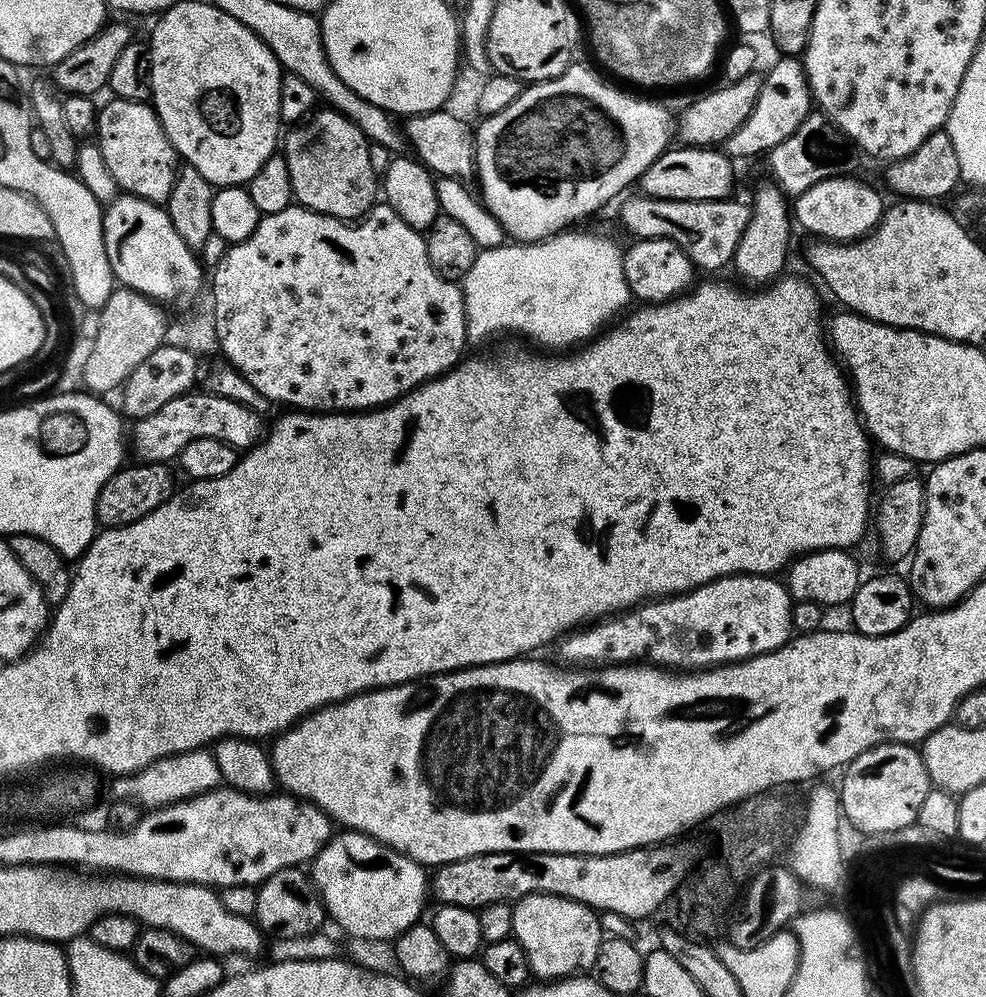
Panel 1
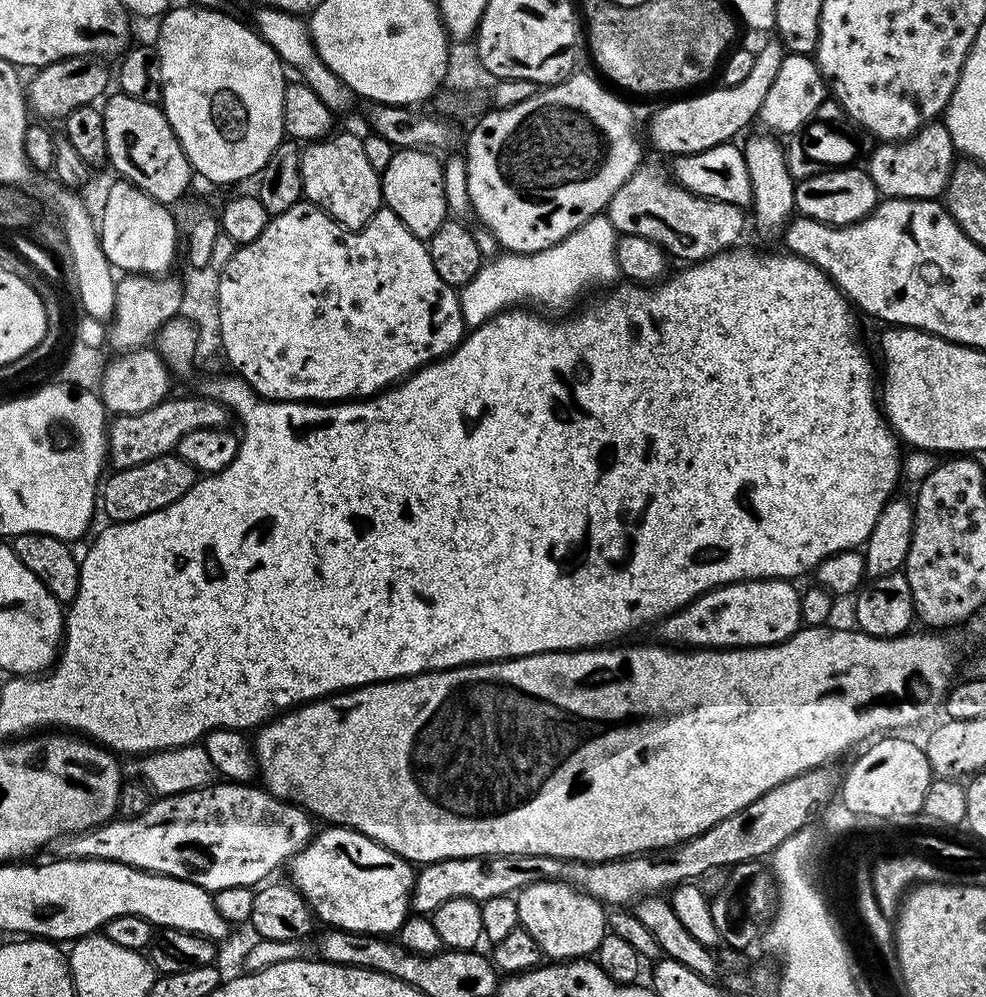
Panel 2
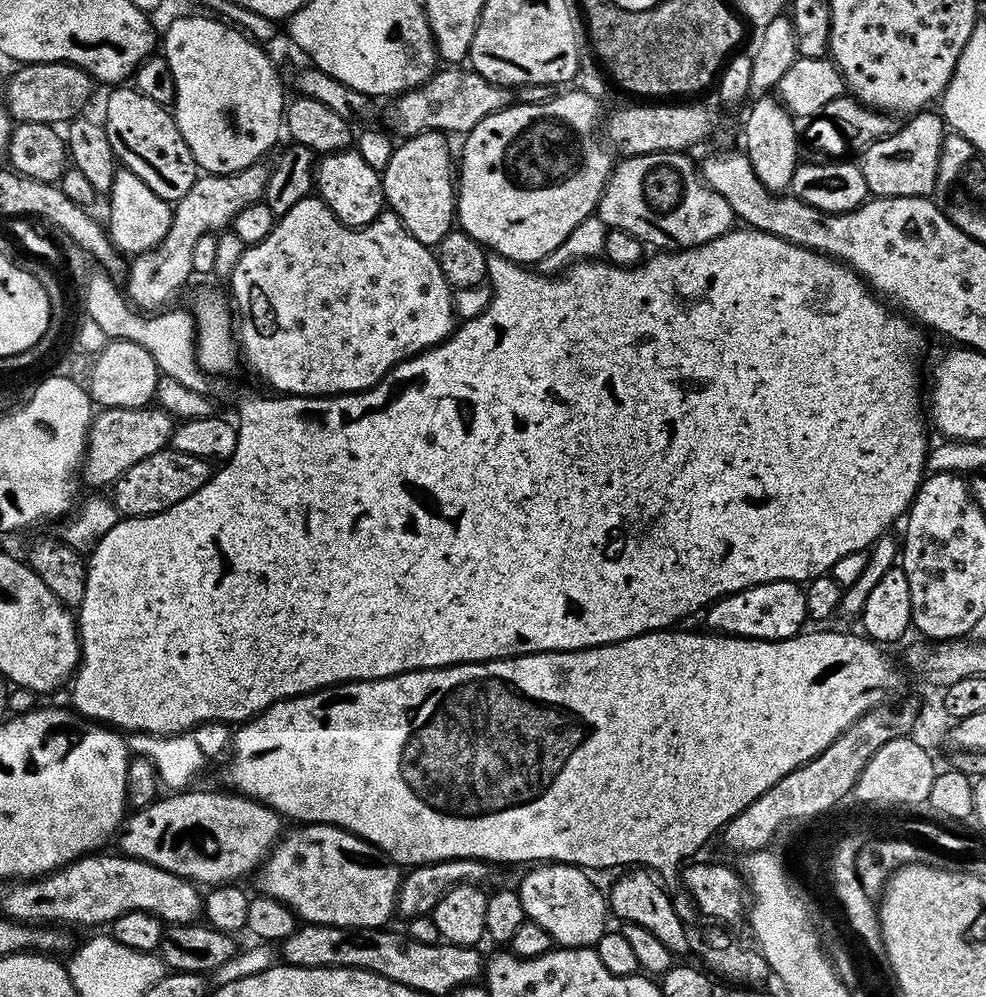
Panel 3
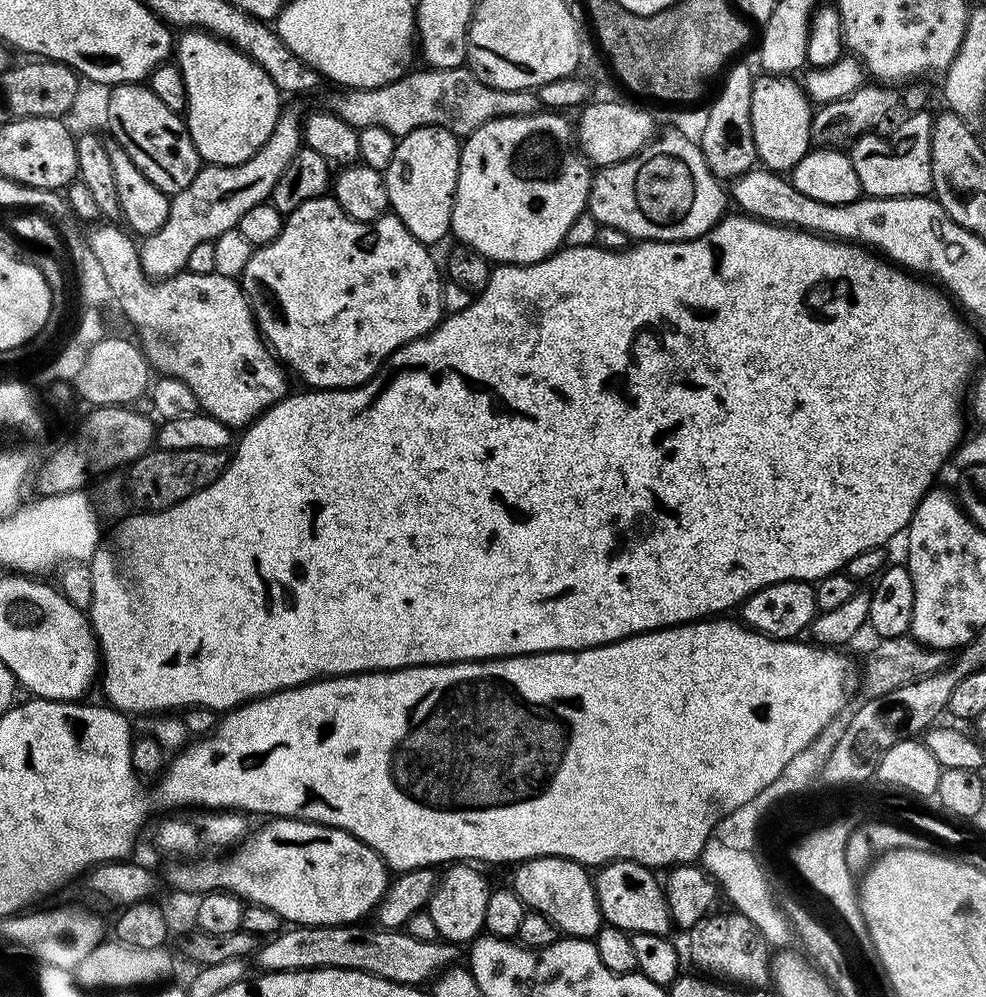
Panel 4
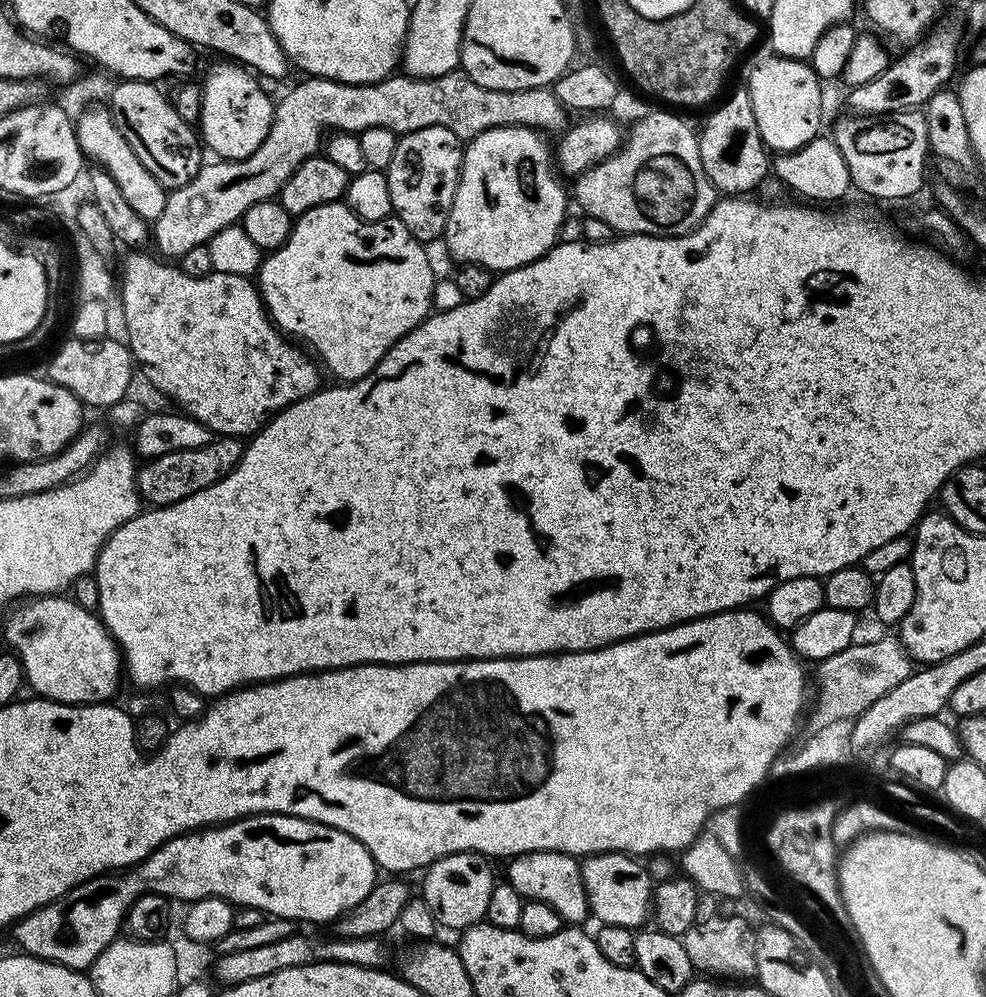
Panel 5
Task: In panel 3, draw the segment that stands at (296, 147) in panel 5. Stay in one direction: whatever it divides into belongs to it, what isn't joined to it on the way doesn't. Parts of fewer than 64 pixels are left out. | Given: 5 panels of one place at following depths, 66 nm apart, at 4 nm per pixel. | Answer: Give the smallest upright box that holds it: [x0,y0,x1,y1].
[126,66,514,310]

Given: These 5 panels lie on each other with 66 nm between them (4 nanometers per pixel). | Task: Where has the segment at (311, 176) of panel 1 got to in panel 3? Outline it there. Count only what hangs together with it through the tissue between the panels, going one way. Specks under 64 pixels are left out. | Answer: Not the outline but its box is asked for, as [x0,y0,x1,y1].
[314,150,385,228]

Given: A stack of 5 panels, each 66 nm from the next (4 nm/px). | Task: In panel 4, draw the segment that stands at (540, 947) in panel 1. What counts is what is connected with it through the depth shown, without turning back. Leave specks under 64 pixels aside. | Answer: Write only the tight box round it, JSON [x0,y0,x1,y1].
[510,856,604,937]

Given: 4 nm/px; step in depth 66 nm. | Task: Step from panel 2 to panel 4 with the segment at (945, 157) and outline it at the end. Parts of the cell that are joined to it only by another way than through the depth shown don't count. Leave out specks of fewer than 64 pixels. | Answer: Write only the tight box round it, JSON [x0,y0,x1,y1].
[850,111,932,196]

